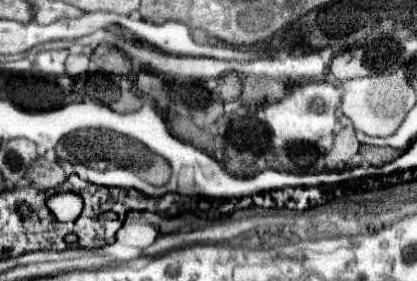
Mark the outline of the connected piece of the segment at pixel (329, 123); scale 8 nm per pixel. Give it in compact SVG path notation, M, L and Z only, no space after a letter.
M305 83L293 85L291 91L277 101L265 103L263 113L271 133L281 141L305 141L315 143L323 135L331 135L337 125L337 105L341 99L341 91L331 83Z

